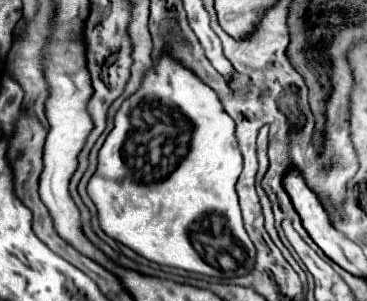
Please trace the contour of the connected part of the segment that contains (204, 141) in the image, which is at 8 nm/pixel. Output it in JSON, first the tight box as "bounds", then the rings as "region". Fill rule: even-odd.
{"bounds":[86,57,254,279],"region":[[[162,57],[158,65],[152,67],[152,71],[144,77],[142,87],[128,97],[122,107],[116,113],[116,121],[114,121],[114,129],[110,131],[108,139],[104,141],[100,153],[98,153],[98,169],[92,175],[92,179],[86,185],[88,197],[92,199],[92,203],[96,205],[98,211],[98,221],[102,231],[112,237],[114,241],[130,247],[132,251],[136,251],[138,255],[142,255],[144,259],[158,263],[158,265],[166,265],[166,267],[176,267],[176,269],[184,269],[184,271],[192,271],[192,273],[200,273],[200,275],[208,275],[208,277],[222,277],[222,279],[230,279],[230,277],[240,277],[240,275],[248,275],[254,269],[254,245],[248,237],[248,233],[242,227],[242,215],[240,215],[240,205],[238,205],[238,195],[236,195],[236,181],[240,177],[242,171],[242,155],[238,151],[238,143],[236,143],[236,135],[234,135],[234,121],[232,117],[224,111],[222,103],[218,101],[218,95],[204,85],[198,77],[194,77],[194,73],[188,73],[182,65],[178,65],[172,57]],[[148,129],[158,129],[158,137],[152,137],[150,141],[150,131]]]}

